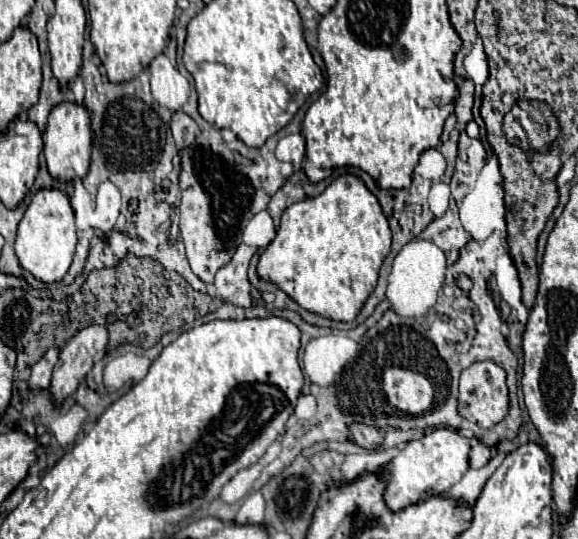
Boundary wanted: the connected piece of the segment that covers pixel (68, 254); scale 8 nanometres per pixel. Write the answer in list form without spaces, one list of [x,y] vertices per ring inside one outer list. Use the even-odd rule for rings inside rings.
[[[62,188],[38,190],[32,196],[18,224],[16,254],[20,264],[42,282],[56,282],[62,280],[62,276],[68,272],[74,258],[74,248],[76,248],[76,224],[68,194]]]

